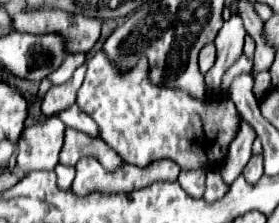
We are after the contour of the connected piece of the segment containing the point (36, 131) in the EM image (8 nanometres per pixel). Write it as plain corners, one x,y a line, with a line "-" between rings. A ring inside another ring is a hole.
48,117
44,123
26,127
18,139
16,169
22,173
52,171
58,165
64,129
66,125
58,117

